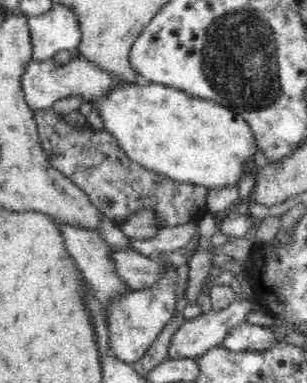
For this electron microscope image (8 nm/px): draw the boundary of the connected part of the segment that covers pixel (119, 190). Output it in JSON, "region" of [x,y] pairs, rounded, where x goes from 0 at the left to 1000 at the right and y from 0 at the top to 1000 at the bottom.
{"region":[[[169,282],[124,287],[111,298],[127,368],[163,433],[277,499],[296,530],[371,582],[391,587],[466,543],[508,554],[521,593],[638,582],[678,559],[678,491],[580,478],[521,452],[463,439],[463,431],[410,407],[345,337],[313,345],[283,321],[241,334],[208,313],[208,298]]]}

